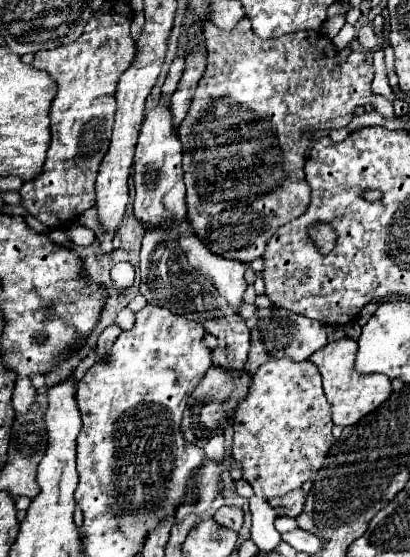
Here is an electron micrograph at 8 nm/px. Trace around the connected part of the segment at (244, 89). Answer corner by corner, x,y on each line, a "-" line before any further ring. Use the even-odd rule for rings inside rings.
246,17
232,31
222,31
212,21
204,21
202,29
208,47
208,65
186,119
198,119
198,111
242,111
242,115
234,113
234,119
240,119
238,127
222,129
222,135
230,137
228,145
194,147
184,153
188,223
212,253
250,263
264,253
266,241
282,225
308,209
310,185
304,179
304,163
312,139
320,133
346,127
358,105
370,105
382,117
394,117
394,109
390,101
370,91
374,69
364,63
364,55
352,51
344,65
336,65
336,47
318,31
298,31
266,41
252,33

